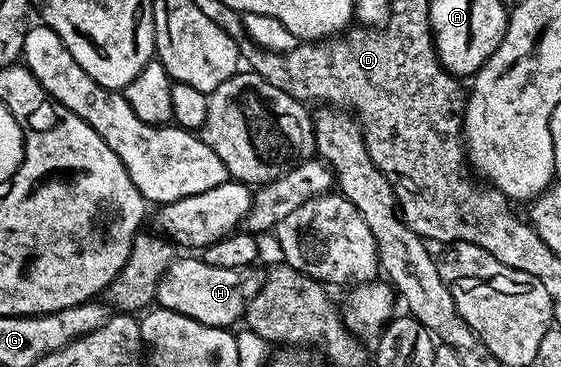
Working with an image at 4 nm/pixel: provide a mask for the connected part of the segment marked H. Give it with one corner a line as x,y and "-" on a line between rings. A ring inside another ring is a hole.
196,254
184,255
173,260
161,278
155,303
161,308
186,314
206,326
231,329
232,324
238,323
239,320
241,323
245,319
249,302
254,298
254,294
260,292
265,273
259,272
259,267
256,266
227,268
214,266

